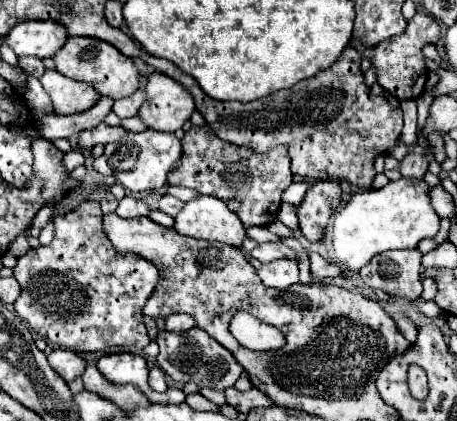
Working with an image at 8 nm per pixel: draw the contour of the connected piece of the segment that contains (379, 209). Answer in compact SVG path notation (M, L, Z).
M400 179L400 181L390 181L382 189L368 189L368 191L358 191L352 195L352 199L334 213L334 227L332 227L332 249L336 257L336 265L348 271L360 271L374 255L384 253L388 249L410 249L416 247L418 241L426 237L434 237L440 229L440 217L430 205L428 199L428 185L424 181L412 183L410 179Z

